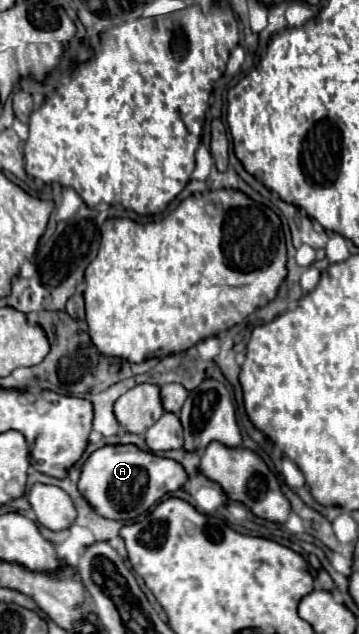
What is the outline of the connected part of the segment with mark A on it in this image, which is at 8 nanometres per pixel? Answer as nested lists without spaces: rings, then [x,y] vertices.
[[[134,445],[102,447],[94,451],[80,473],[78,489],[82,497],[100,513],[102,517],[134,523],[140,515],[146,515],[154,503],[158,503],[166,493],[174,493],[184,487],[188,475],[178,461],[158,457],[148,451],[140,451]]]

